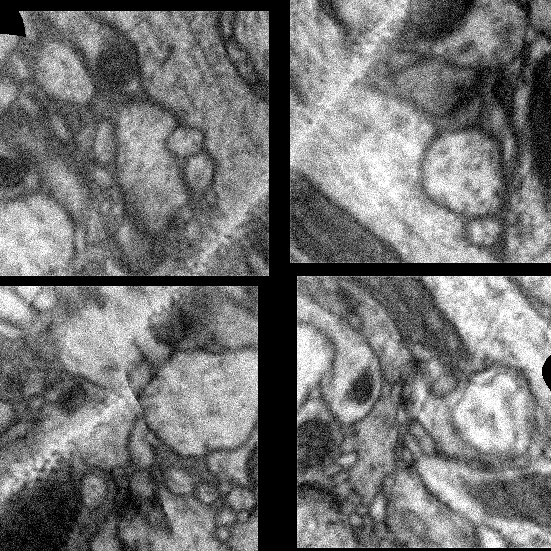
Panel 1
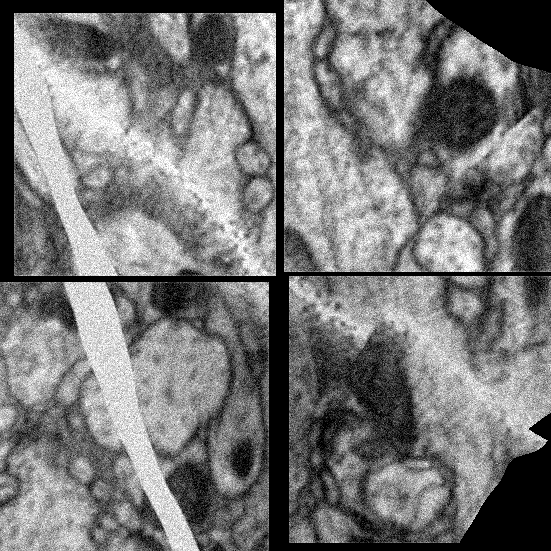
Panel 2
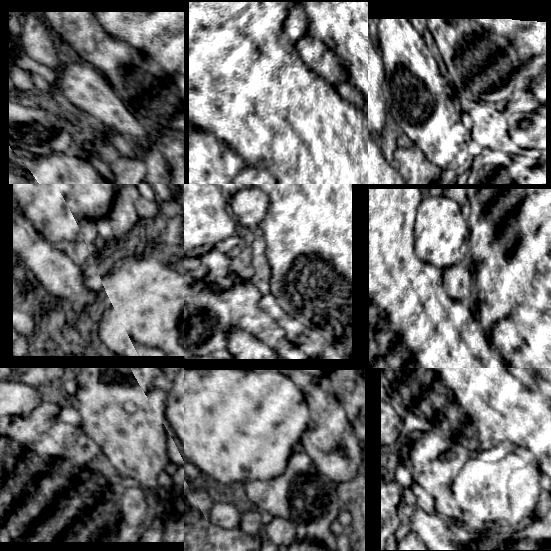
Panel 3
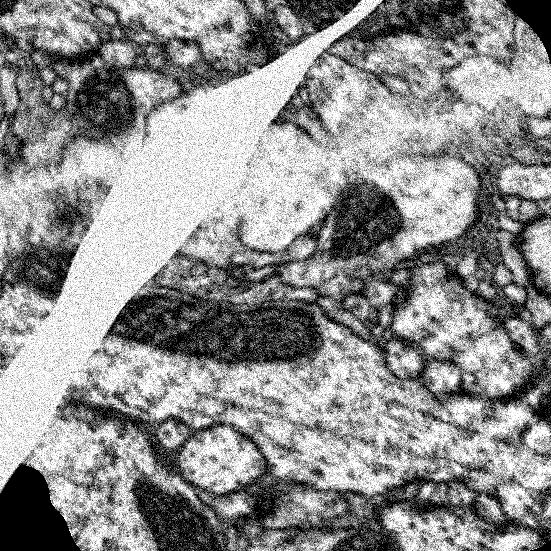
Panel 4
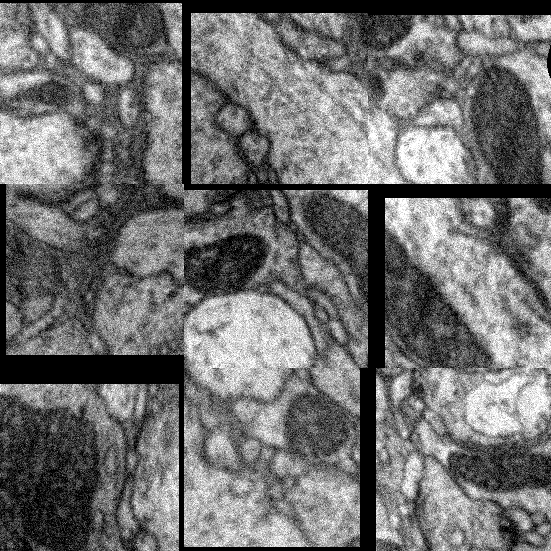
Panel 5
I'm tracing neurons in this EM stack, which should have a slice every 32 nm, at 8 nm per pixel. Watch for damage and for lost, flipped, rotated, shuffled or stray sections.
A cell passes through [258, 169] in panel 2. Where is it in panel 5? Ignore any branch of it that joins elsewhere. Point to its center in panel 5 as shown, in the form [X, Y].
[235, 119]

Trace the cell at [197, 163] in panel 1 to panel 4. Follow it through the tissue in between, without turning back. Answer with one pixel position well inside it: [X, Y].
[403, 361]

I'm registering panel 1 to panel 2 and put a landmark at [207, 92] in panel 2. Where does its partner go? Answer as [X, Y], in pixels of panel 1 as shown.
[123, 113]

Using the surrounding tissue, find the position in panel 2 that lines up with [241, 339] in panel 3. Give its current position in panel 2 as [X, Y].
[219, 315]

